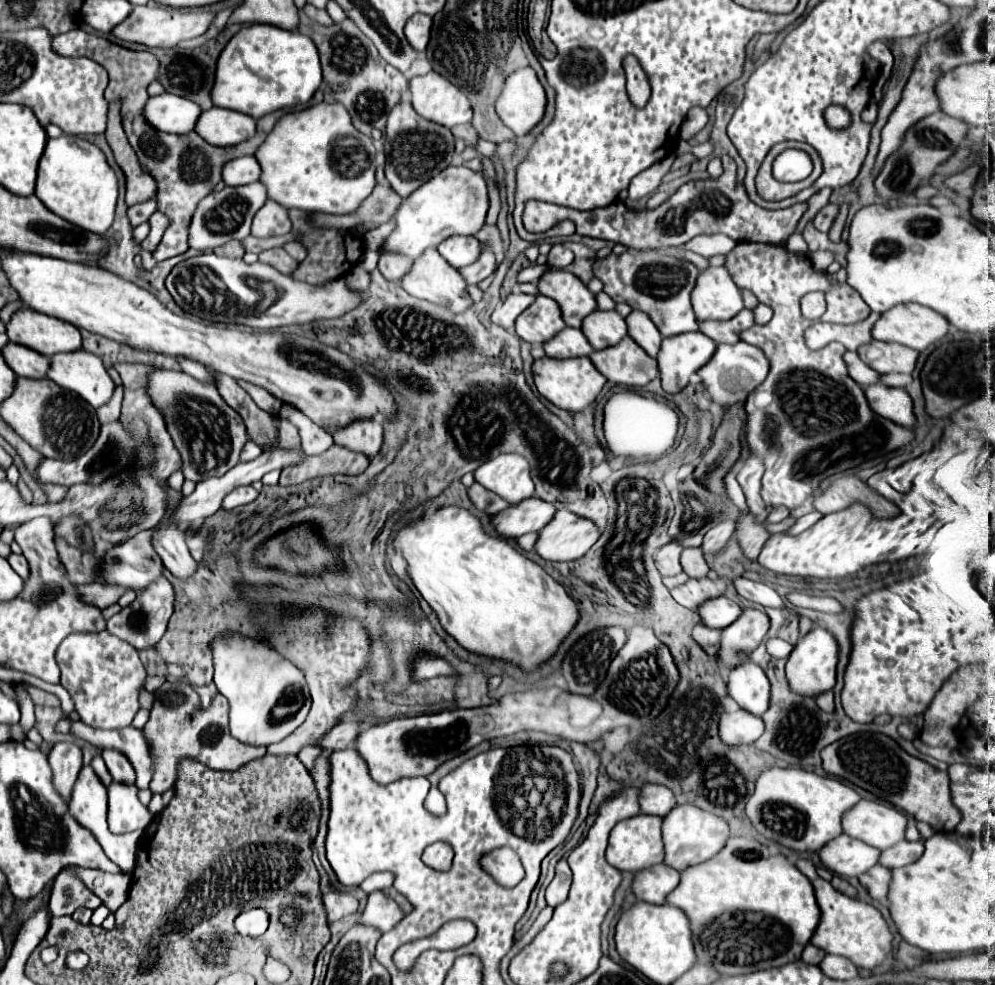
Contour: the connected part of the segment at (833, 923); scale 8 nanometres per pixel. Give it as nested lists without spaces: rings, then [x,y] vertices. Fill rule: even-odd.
[[[800,858],[796,862],[796,868],[812,882],[816,902],[820,906],[820,922],[818,922],[810,942],[814,946],[818,946],[820,950],[824,950],[826,954],[836,954],[836,956],[844,956],[844,958],[852,960],[860,968],[880,966],[892,952],[892,934],[890,934],[882,914],[874,906],[860,902],[860,900],[852,900],[846,894],[834,890],[830,882],[822,880],[816,874],[816,868],[810,860]]]

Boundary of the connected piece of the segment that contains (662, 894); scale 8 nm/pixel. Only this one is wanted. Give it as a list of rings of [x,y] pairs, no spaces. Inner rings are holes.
[[[666,864],[650,866],[634,874],[632,892],[638,900],[644,900],[648,904],[664,904],[666,896],[678,886],[678,880],[680,872],[672,870],[670,866]]]

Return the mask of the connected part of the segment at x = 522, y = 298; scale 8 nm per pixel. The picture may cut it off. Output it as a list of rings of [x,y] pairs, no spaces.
[[[510,294],[492,314],[492,322],[506,328],[508,332],[514,330],[516,318],[534,302],[536,296],[532,294]]]

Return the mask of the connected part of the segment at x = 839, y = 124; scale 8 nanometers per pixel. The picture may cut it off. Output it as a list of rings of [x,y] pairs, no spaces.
[[[830,106],[826,110],[826,122],[832,126],[832,128],[846,128],[850,124],[850,114],[842,108],[842,106]]]

